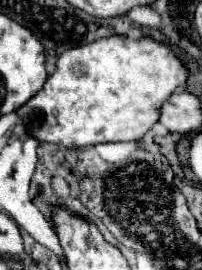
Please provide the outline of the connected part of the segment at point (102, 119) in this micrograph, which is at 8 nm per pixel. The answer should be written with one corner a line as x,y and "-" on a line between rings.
112,35
64,51
42,91
16,113
30,137
66,149
110,141
138,141
158,121
158,107
186,83
186,77
186,67
166,45
150,37
134,41

